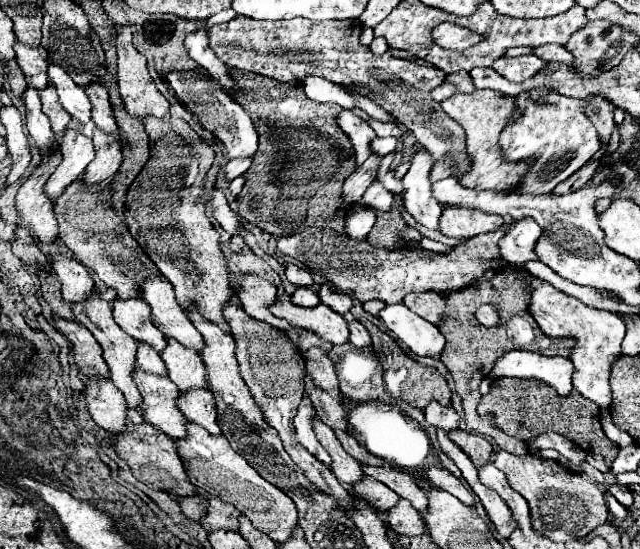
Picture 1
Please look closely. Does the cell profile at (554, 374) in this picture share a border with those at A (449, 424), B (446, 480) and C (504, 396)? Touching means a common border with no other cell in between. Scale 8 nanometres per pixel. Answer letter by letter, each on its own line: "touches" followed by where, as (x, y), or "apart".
A: apart
B: apart
C: touches (537, 380)

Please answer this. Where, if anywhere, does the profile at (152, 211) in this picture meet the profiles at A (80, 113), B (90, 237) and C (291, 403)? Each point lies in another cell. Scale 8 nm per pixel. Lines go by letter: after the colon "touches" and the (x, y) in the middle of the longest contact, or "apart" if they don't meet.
A: apart
B: touches (141, 246)
C: touches (226, 318)

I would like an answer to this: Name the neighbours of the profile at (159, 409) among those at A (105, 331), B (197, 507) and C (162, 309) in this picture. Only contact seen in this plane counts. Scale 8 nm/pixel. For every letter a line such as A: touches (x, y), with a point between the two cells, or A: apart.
A: touches (138, 389)
B: apart
C: apart

